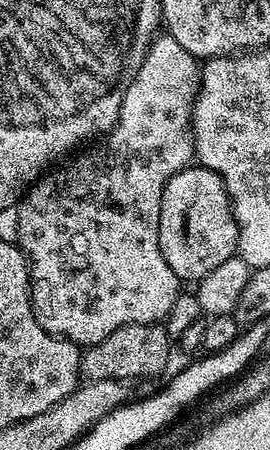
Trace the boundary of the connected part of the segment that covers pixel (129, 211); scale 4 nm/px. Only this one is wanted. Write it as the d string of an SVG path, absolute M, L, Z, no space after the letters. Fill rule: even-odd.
M159 34L150 43L150 53L144 58L140 70L132 78L132 82L122 95L122 105L118 115L118 124L105 133L103 142L99 148L86 152L83 156L75 155L71 164L63 163L63 168L55 167L38 177L29 188L26 195L18 201L18 235L16 243L26 254L30 261L30 305L34 311L36 322L44 330L48 330L50 336L61 336L64 340L71 340L79 346L89 346L104 342L112 330L120 330L120 326L129 324L156 324L165 321L172 310L172 304L176 302L180 293L180 281L176 274L172 274L172 266L164 262L164 254L160 250L158 241L158 223L160 222L160 198L168 178L172 178L180 170L191 167L194 155L194 138L190 127L190 119L194 113L194 99L198 96L198 85L200 83L200 61L197 56L188 54L176 38L169 34Z

